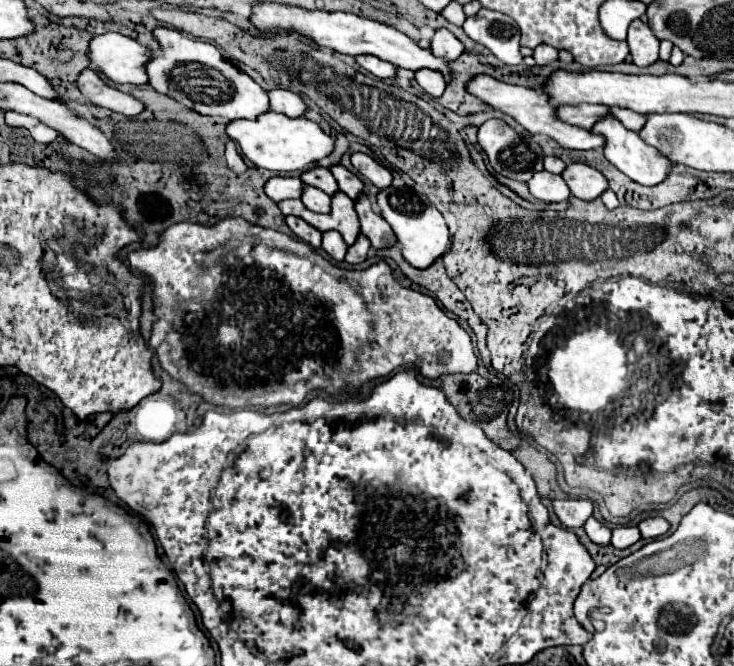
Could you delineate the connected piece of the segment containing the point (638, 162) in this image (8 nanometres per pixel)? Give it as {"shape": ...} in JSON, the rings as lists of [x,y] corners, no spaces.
{"shape":[[[605,117],[603,121],[599,121],[593,129],[593,133],[601,133],[607,143],[605,143],[605,157],[609,159],[609,163],[613,163],[619,171],[623,171],[627,177],[631,177],[633,181],[641,183],[641,185],[657,185],[663,183],[669,177],[669,171],[673,169],[673,161],[669,161],[665,155],[659,155],[659,151],[647,143],[643,143],[643,139],[633,133],[627,131],[617,119],[613,117]]]}

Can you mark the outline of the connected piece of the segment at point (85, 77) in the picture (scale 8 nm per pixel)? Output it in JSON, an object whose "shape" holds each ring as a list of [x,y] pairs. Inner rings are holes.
{"shape":[[[93,67],[85,69],[79,75],[77,83],[79,83],[81,93],[99,107],[105,107],[105,109],[111,109],[115,113],[123,113],[123,115],[129,115],[129,117],[135,117],[141,111],[145,111],[145,105],[139,99],[135,99],[129,93],[119,91],[117,87],[107,85]]]}

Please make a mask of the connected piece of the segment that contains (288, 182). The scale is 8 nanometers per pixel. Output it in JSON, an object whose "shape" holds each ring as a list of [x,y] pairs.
{"shape":[[[271,177],[265,185],[265,193],[275,201],[283,201],[283,199],[301,199],[305,185],[299,177]]]}

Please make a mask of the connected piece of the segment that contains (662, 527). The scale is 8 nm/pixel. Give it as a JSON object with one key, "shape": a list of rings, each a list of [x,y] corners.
{"shape":[[[661,515],[647,517],[639,523],[639,531],[641,531],[643,539],[657,539],[657,537],[665,535],[667,529],[669,529],[669,523]]]}

